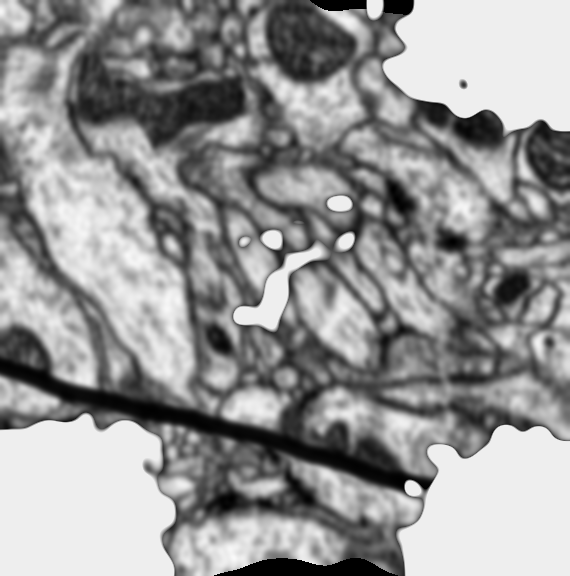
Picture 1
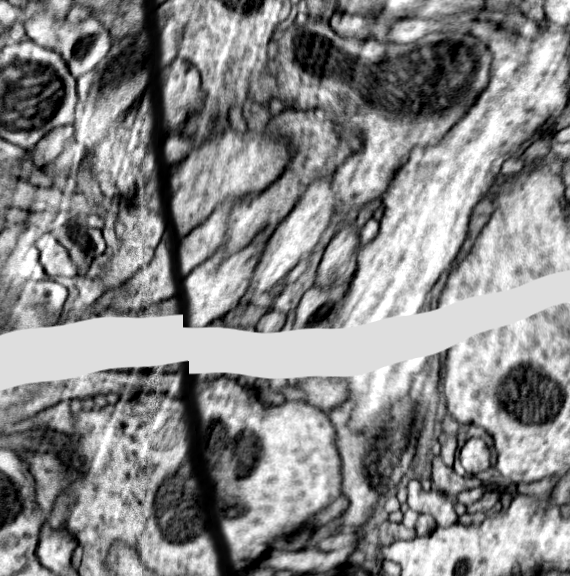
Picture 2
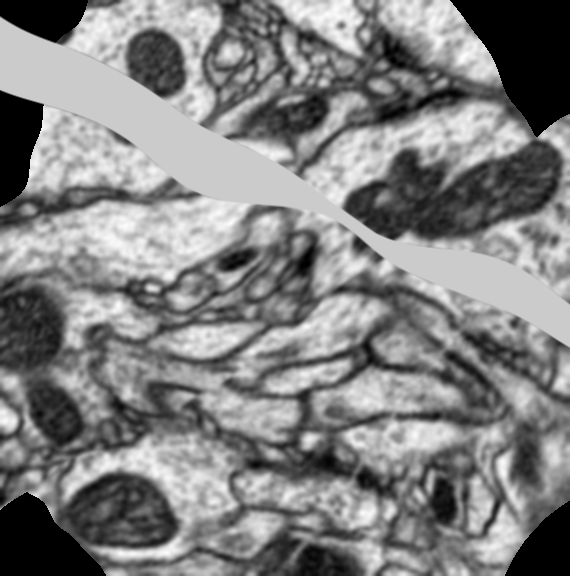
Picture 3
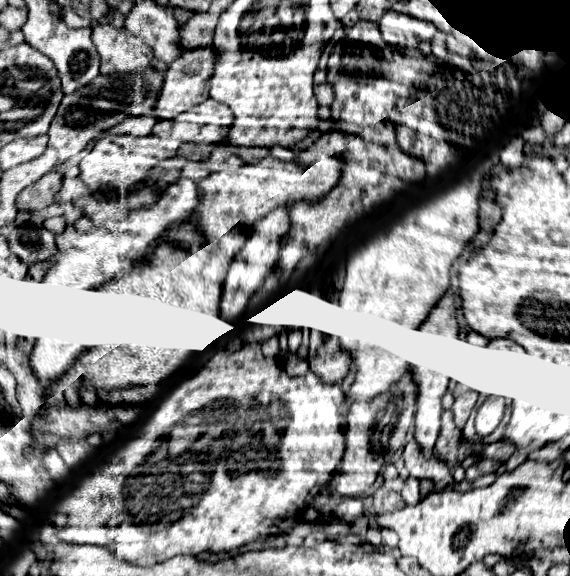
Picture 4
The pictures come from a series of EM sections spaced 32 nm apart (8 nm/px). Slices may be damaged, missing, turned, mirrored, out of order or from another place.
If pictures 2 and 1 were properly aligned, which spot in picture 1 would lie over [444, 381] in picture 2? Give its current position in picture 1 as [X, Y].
[99, 356]

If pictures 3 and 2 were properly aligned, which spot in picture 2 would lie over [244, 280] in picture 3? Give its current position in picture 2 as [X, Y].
[292, 314]

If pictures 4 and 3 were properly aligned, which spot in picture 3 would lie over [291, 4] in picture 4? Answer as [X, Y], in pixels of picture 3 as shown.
[98, 508]

